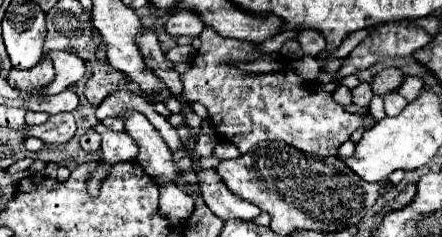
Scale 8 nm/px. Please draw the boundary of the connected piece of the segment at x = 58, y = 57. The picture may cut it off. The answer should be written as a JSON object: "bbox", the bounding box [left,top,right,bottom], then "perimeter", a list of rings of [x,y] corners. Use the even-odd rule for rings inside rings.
{"bbox":[41,51,86,95],"perimeter":[[[52,51],[48,53],[48,57],[54,63],[56,69],[56,77],[47,87],[41,91],[41,95],[55,95],[58,94],[68,85],[78,83],[84,75],[86,75],[86,65],[84,61],[74,55],[74,53],[66,53],[66,51]]]}

